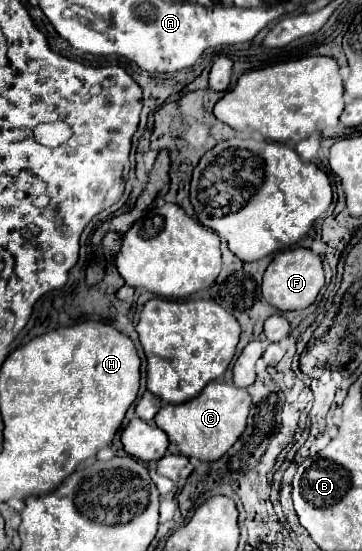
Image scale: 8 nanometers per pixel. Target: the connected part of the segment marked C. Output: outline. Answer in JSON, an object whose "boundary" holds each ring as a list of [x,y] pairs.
{"boundary":[[[211,382],[199,396],[183,404],[163,404],[155,416],[155,424],[169,436],[169,452],[203,462],[219,460],[239,440],[247,426],[251,394],[227,382]]]}

